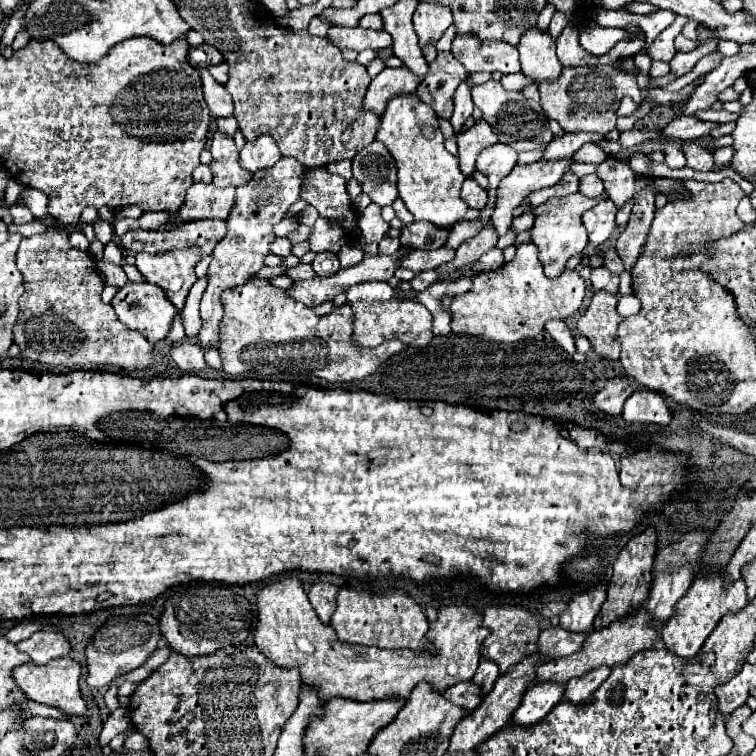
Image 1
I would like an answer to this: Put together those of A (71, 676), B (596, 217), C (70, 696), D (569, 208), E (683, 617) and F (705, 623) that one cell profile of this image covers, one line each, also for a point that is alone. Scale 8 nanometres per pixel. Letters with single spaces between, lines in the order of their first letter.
A C
B
D
E F

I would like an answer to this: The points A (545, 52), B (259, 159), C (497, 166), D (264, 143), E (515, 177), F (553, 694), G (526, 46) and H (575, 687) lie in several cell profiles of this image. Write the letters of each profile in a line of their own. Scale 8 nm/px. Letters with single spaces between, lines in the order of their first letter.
A G
B D
C
E
F
H

